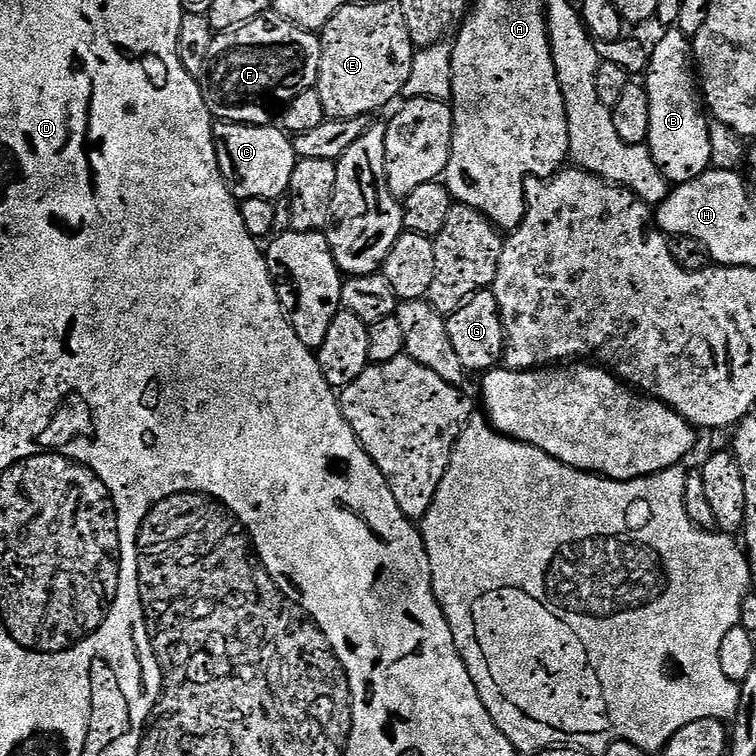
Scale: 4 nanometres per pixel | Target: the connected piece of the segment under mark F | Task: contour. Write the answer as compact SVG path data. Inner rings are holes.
M275 14L256 16L250 22L233 28L230 32L213 35L209 54L198 77L200 93L208 111L217 121L229 124L253 124L269 126L272 120L291 100L304 91L315 89L320 65L320 37L315 31L300 28L294 22Z

